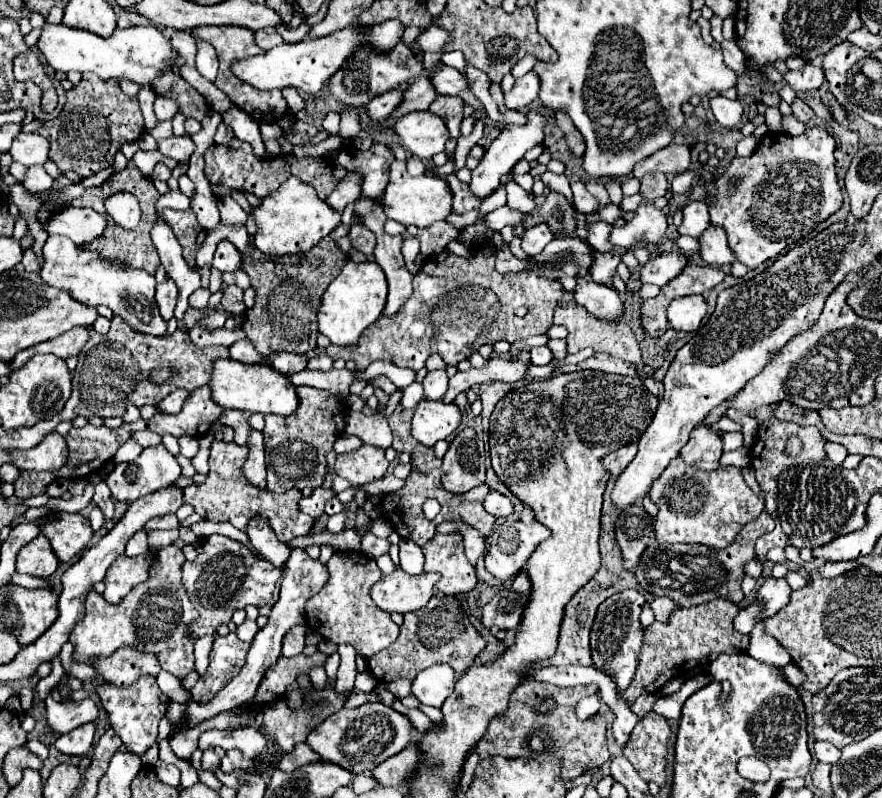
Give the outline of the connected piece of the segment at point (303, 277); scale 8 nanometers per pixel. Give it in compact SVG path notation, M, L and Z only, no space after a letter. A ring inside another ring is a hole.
M325 237L299 265L277 265L271 261L253 261L247 255L243 257L243 271L249 273L251 287L257 291L255 307L245 311L245 321L241 327L247 339L253 341L261 355L271 355L275 351L307 353L315 349L319 335L317 313L321 307L321 297L333 277L339 275L339 269L347 263L347 255L341 253L331 237Z

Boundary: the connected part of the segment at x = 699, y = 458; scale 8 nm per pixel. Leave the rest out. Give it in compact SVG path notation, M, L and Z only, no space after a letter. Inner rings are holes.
M699 425L692 432L685 449L681 449L681 459L697 469L713 471L719 467L719 457L723 453L721 437Z

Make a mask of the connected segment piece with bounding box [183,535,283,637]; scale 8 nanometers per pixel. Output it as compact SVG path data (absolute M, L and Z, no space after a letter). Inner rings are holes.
M223 535L205 537L197 559L183 563L183 583L187 583L189 599L199 611L197 621L191 625L191 633L197 637L211 635L213 629L231 621L235 609L243 609L245 605L263 607L271 603L273 589L281 575L281 569L255 555L247 545Z

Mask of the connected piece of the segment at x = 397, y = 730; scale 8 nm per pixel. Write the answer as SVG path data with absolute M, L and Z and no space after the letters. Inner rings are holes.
M365 703L357 709L341 709L333 713L333 717L327 717L317 729L313 729L313 733L309 733L307 743L323 761L341 765L355 775L367 775L385 759L403 751L411 743L411 735L413 725L403 713L383 703Z

